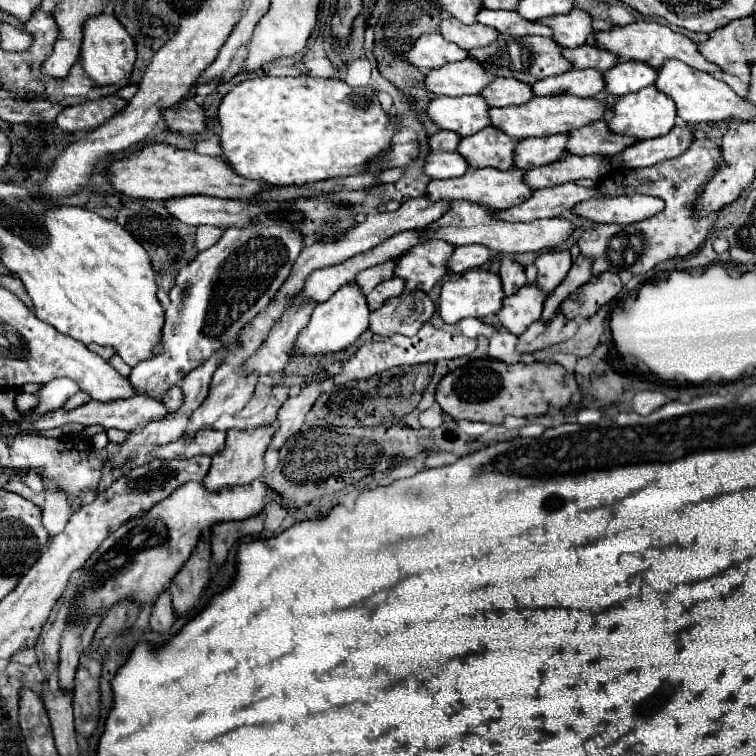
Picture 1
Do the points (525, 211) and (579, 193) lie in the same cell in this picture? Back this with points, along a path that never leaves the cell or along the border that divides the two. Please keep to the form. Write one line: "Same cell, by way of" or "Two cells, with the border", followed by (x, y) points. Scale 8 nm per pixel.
Same cell, by way of (525, 207)

